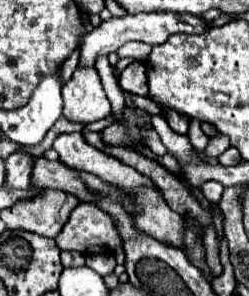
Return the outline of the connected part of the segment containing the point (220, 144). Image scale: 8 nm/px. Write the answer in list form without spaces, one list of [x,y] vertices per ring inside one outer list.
[[[217,134],[217,136],[213,136],[213,138],[209,140],[209,146],[205,148],[205,154],[211,156],[211,158],[217,158],[217,156],[221,156],[227,148],[229,148],[229,138],[223,136],[223,134]]]

